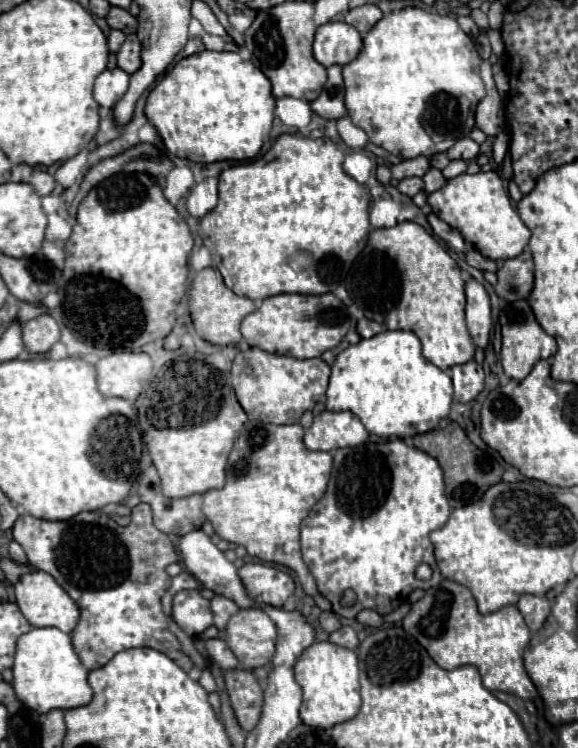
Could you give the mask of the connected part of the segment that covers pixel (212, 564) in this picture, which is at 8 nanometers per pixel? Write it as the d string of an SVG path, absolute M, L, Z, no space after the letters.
M192 530L192 532L184 534L184 536L180 536L180 540L178 540L178 552L180 552L180 556L182 556L188 572L190 572L204 588L208 588L208 590L212 590L212 592L216 592L216 594L228 596L228 598L234 600L240 608L256 606L256 604L248 598L248 594L246 594L246 590L244 590L236 566L224 558L224 554L212 544L210 536L206 536L202 530Z

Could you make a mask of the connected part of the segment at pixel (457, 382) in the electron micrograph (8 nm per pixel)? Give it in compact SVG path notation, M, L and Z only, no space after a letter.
M474 360L460 366L452 366L452 382L454 382L454 398L458 402L470 402L484 388L484 370Z

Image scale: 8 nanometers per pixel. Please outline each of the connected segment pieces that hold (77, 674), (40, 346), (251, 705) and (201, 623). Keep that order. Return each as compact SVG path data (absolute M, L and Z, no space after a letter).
M34 628L28 634L20 636L14 656L14 692L16 698L38 714L48 714L50 710L70 710L86 706L94 692L88 684L88 670L76 656L70 634L60 632L58 628Z
M50 314L28 320L22 326L22 340L30 354L44 354L60 338L60 328Z
M240 668L228 670L224 674L224 680L236 718L244 732L250 732L258 724L262 714L262 688L252 672Z
M182 590L174 596L174 620L190 638L196 638L212 626L210 602L198 590Z

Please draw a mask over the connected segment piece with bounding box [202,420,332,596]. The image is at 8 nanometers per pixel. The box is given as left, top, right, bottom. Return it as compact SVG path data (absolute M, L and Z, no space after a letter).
M248 420L230 452L228 468L226 468L226 486L220 490L208 490L204 494L202 512L212 522L220 538L244 546L252 558L260 558L264 562L274 562L292 568L300 576L304 592L316 596L318 594L316 580L310 574L300 554L300 524L308 516L312 506L326 492L326 484L332 468L332 454L308 450L302 442L302 436L304 436L304 428L300 424L276 426L258 420Z

